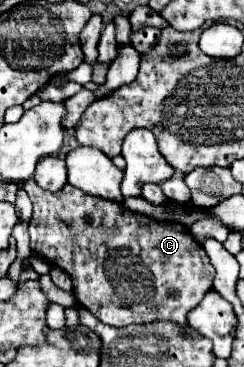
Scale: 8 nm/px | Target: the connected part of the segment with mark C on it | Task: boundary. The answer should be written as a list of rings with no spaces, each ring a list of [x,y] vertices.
[[[27,179],[23,189],[33,203],[33,219],[29,223],[31,251],[43,257],[49,265],[57,265],[69,273],[77,303],[89,309],[99,321],[113,327],[151,321],[175,321],[185,325],[187,313],[203,299],[207,291],[211,291],[215,269],[207,253],[203,253],[203,247],[181,225],[173,225],[169,221],[155,223],[155,219],[129,211],[121,203],[87,195],[69,183],[61,191],[49,193],[33,179]]]

